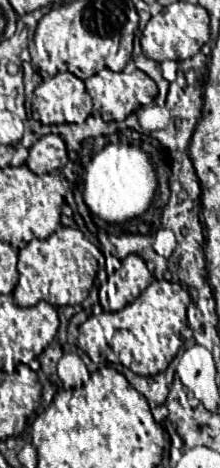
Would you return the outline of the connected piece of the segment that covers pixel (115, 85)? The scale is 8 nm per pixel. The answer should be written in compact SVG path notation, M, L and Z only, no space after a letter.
M105 67L103 71L89 77L85 81L85 85L87 85L87 93L93 99L93 107L101 113L103 121L123 121L127 115L131 115L133 111L137 111L143 105L149 105L157 97L155 81L139 69L133 73L123 73L123 71L115 73Z

